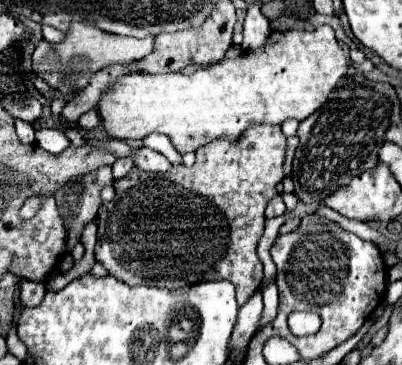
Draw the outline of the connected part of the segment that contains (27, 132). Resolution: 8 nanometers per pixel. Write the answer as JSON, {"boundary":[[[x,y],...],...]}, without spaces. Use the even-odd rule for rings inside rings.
{"boundary":[[[16,120],[16,132],[22,144],[34,144],[34,126],[24,122],[24,120]]]}

